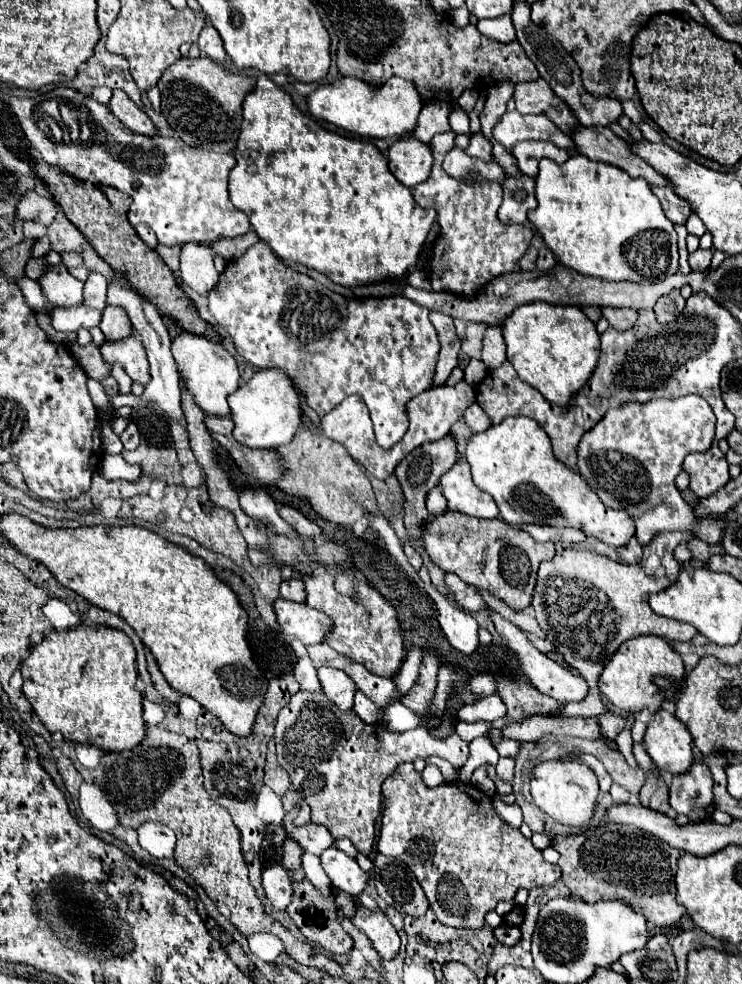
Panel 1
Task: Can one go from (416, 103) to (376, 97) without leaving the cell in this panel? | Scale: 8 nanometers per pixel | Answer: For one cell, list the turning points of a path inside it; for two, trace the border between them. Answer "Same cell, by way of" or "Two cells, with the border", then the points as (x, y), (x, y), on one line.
Same cell, by way of (396, 106)

